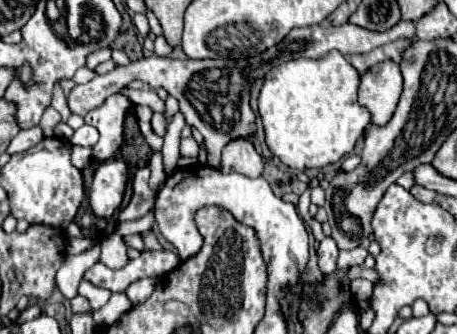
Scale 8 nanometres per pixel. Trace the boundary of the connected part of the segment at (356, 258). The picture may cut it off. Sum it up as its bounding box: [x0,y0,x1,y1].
[337,247,367,269]

